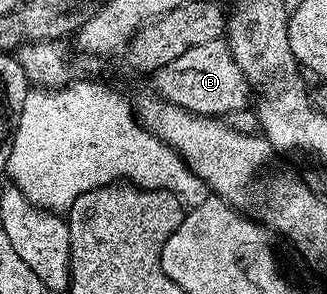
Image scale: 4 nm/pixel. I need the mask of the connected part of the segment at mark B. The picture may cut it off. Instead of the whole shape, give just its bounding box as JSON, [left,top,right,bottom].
[152,40,252,118]

